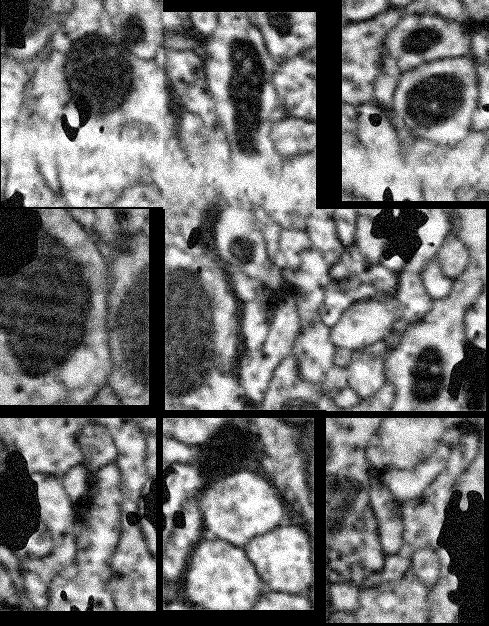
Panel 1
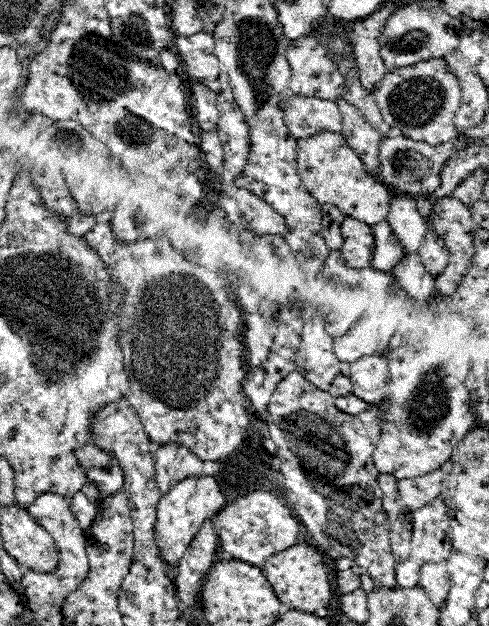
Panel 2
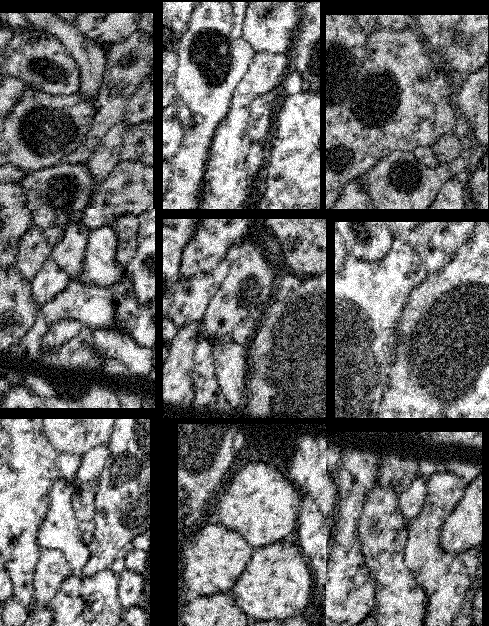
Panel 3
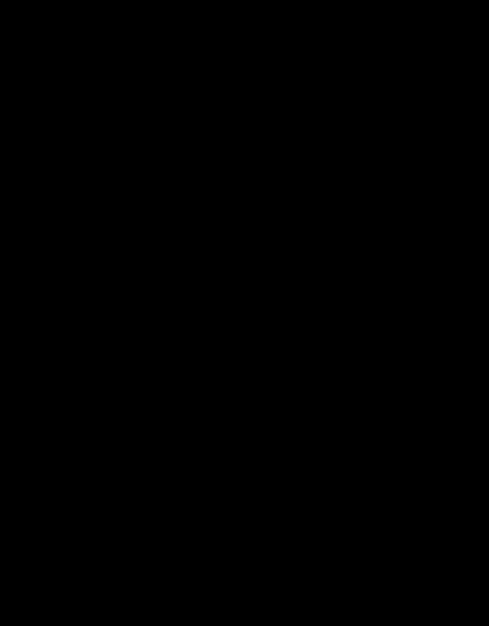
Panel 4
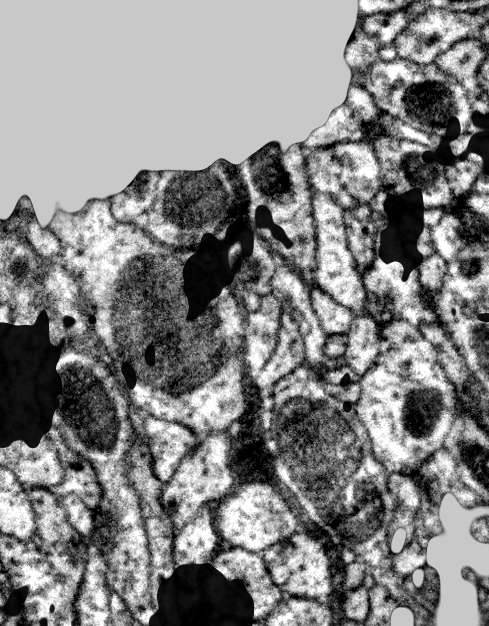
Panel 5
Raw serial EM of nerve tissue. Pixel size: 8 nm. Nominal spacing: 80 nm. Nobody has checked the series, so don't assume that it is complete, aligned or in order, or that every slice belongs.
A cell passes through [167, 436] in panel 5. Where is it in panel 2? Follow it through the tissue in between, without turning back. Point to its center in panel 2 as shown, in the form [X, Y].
[173, 463]

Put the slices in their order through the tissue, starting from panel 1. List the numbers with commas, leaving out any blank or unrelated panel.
1, 2, 3, 5

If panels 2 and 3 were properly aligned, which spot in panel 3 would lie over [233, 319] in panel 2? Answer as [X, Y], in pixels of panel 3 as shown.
[261, 352]

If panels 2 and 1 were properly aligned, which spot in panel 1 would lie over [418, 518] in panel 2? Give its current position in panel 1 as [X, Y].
[412, 509]

